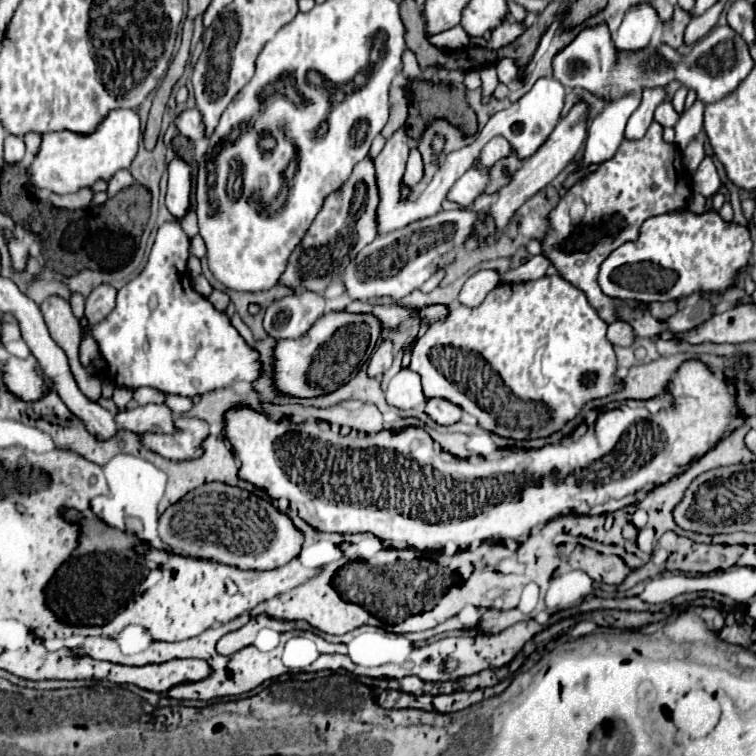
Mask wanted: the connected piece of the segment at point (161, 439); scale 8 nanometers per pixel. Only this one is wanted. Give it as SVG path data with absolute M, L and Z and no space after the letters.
M175 416L175 434L141 434L143 444L169 458L169 460L191 460L201 454L201 442L209 434L209 424L197 418Z

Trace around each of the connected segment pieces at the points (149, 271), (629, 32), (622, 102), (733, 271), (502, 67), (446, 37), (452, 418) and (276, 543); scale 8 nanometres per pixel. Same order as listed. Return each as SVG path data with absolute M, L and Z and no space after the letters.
M177 222L163 224L157 230L147 266L137 278L133 278L117 292L117 306L113 308L113 312L95 326L89 326L83 318L81 324L87 326L93 338L99 342L101 354L107 360L107 374L117 386L125 386L131 390L139 386L151 386L165 394L193 398L203 396L211 390L227 388L235 380L255 382L257 378L261 378L259 352L243 340L243 336L233 328L225 312L217 310L207 298L193 290L191 278L187 274L189 246L189 236L181 230Z
M647 4L633 6L625 14L617 34L613 36L613 42L615 46L619 46L619 50L643 50L649 44L649 38L657 24L659 18L651 6Z
M627 94L623 98L611 100L605 106L605 110L589 126L581 168L587 168L589 164L601 164L617 152L619 144L623 142L627 118L635 112L639 102L641 94Z
M689 208L671 210L667 214L659 214L655 218L647 218L639 228L639 238L635 242L625 242L617 250L613 250L599 268L599 288L609 298L617 300L635 300L643 304L651 302L669 302L681 300L691 294L723 294L727 288L737 286L751 266L751 250L753 236L747 226L737 222L725 222L715 208L707 208L703 214L695 214Z
M505 58L501 62L497 62L497 78L499 82L511 82L515 76L517 76L519 68L513 64L513 60Z
M461 25L446 30L444 34L436 34L428 38L431 44L439 49L448 49L448 51L459 50L469 43L467 33Z
M431 398L425 406L425 412L437 422L437 424L455 424L461 420L463 410L459 410L459 406L441 400L441 398Z
M221 482L203 484L169 506L159 518L159 536L175 554L215 560L245 570L279 568L297 558L303 546L303 532L287 514L247 490Z

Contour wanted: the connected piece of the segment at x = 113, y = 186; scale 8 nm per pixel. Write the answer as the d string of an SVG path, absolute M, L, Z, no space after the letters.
M119 170L111 180L109 180L109 188L107 188L107 194L109 196L115 196L119 190L127 188L133 184L133 176L129 170Z

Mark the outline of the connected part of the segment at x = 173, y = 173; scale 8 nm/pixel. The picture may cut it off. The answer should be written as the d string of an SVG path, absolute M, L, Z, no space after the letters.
M173 158L169 162L169 186L167 186L167 208L169 212L181 214L187 212L189 208L189 196L191 196L191 172L189 166L179 160Z

